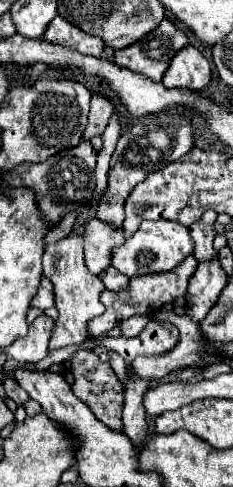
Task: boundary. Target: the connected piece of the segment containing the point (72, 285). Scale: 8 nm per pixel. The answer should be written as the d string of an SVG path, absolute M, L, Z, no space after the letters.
M74 232L58 242L48 244L44 252L44 276L54 284L54 300L56 300L56 310L58 310L56 328L50 338L50 350L82 344L90 336L88 322L104 312L104 304L100 302L104 284L98 276L90 274L90 270L84 266L82 244L84 244L84 238Z

